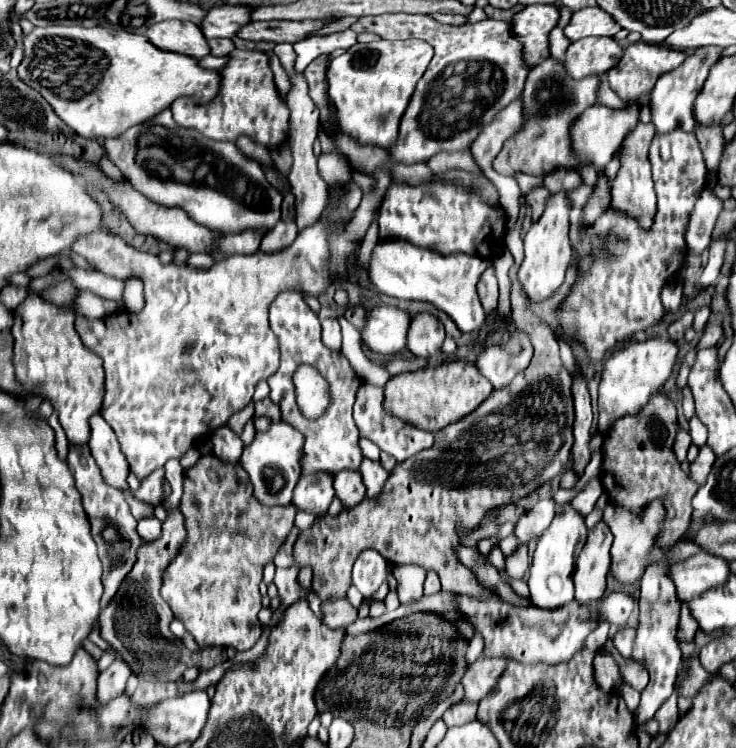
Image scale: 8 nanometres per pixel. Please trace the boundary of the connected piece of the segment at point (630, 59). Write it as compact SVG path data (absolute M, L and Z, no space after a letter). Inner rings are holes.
M635 42L631 46L627 46L623 58L607 72L609 74L609 86L613 92L617 92L617 96L621 100L639 100L639 96L645 96L651 92L651 88L655 86L657 78L663 72L669 72L671 68L677 68L681 62L685 60L685 54L681 50L663 46L663 44L647 44L647 42Z

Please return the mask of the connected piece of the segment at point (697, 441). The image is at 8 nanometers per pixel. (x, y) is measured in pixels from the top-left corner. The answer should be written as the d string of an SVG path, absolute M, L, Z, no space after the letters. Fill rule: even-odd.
M693 416L693 420L689 422L689 434L691 434L691 438L693 438L693 446L697 446L697 448L703 448L703 446L705 446L707 428L699 422L697 416Z

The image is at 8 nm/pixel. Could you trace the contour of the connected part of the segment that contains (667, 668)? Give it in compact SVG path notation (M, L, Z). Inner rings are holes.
M657 562L647 568L641 578L641 598L639 598L639 628L633 644L633 660L641 662L649 672L649 684L641 692L641 702L635 712L635 720L639 724L651 720L661 704L673 694L673 682L681 664L681 648L677 642L677 626L679 626L679 610L681 604L675 596L675 588L663 576L663 568L669 568L667 562Z

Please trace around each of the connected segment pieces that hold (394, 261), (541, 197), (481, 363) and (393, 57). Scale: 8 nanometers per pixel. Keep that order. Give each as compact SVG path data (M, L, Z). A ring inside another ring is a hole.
M387 240L383 244L377 244L373 250L369 280L385 296L433 304L435 308L443 310L463 334L467 334L481 330L481 326L485 324L485 312L481 308L475 286L487 266L489 260L479 256L435 256L433 252L415 248L413 244L407 244L403 240Z
M537 188L537 190L533 190L533 192L529 192L529 194L525 196L527 204L531 206L531 218L533 218L533 222L537 222L537 220L541 218L541 214L543 214L543 210L545 210L545 202L547 202L549 196L551 196L551 194L549 194L547 188Z
M515 332L509 344L485 348L485 352L477 360L479 372L493 384L493 388L505 388L515 378L515 374L523 372L533 356L531 342L525 332Z
M377 40L355 44L345 54L331 60L327 68L329 96L337 108L337 118L351 138L359 144L387 148L395 142L399 116L407 108L417 80L427 70L433 48L423 40Z

